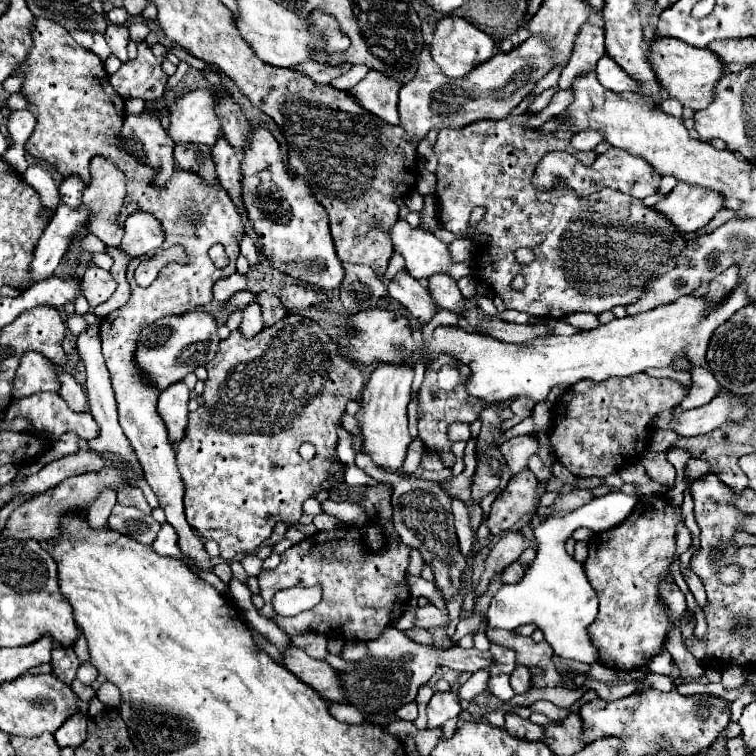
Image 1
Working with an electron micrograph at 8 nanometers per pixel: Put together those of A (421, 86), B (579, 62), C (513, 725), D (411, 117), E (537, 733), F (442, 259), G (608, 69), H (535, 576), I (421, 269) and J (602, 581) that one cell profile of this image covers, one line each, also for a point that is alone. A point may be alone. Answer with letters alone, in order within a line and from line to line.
A D
B
C E
F I
G
H
J

